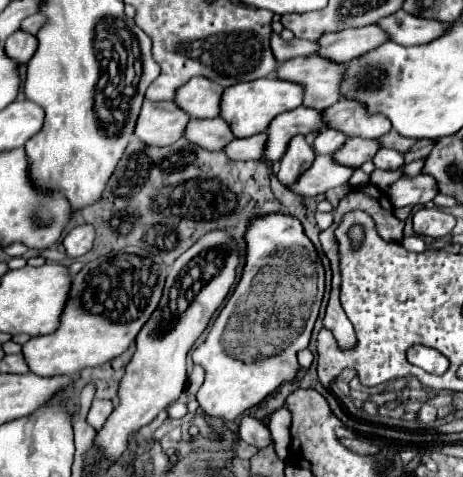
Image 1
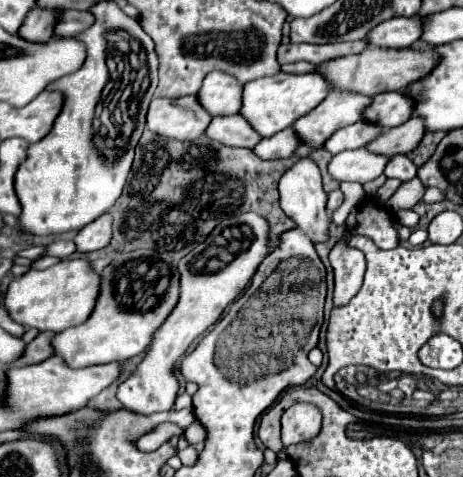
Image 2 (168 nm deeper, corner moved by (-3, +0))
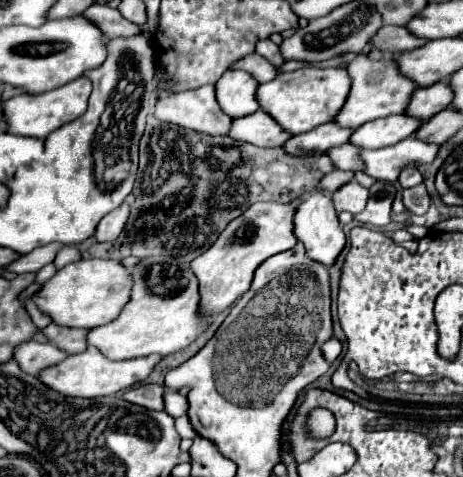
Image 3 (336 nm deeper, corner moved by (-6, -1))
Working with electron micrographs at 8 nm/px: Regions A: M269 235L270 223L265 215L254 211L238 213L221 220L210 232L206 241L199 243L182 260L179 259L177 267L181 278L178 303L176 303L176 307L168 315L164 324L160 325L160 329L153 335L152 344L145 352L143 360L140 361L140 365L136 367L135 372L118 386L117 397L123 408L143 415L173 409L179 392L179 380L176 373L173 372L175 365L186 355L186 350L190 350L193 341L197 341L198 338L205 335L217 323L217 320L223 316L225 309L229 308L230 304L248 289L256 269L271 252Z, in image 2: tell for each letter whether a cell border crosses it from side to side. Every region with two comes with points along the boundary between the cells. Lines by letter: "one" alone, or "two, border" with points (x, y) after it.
A: one

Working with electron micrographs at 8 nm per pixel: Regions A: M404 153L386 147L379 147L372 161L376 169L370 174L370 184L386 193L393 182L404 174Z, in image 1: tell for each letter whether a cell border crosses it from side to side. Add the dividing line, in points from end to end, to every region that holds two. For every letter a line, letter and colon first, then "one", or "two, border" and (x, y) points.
A: two, border (402, 167), (392, 169), (376, 168)

